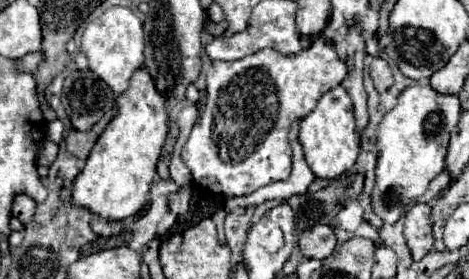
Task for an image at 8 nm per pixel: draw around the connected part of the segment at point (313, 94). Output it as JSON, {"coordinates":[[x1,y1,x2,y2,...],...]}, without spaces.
{"coordinates":[[318,35,310,47,302,49,298,55,282,55,274,49,262,49,240,61,212,61,212,67,206,71,208,97,204,113,182,149,182,161,190,169,194,185,214,195,222,193,224,197,232,197,250,195,274,181,286,181,292,171,292,149,288,141,292,123,304,119,316,107,318,97,340,85,346,73,346,63,338,57,326,35]]}

